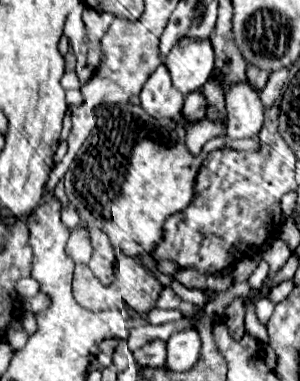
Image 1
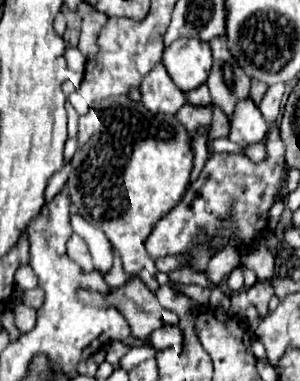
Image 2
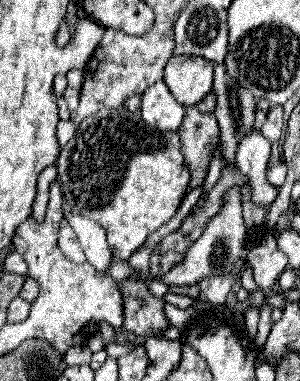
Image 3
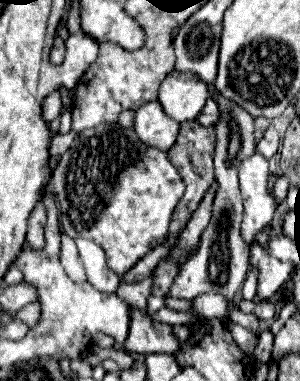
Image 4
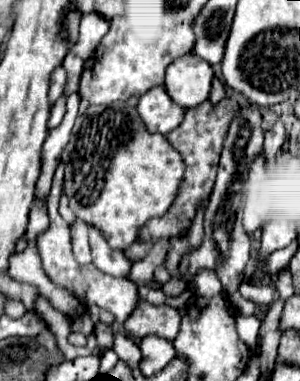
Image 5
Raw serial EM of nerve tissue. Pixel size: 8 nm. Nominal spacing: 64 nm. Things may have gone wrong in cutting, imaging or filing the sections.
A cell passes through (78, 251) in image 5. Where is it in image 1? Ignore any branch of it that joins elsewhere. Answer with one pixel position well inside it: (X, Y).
(78, 247)

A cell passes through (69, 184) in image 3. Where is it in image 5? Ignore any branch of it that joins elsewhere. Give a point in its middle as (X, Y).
(118, 177)

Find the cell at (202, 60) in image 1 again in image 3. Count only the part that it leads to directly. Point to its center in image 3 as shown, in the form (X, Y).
(190, 79)

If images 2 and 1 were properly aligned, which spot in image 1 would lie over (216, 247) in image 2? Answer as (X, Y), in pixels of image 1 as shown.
(228, 241)

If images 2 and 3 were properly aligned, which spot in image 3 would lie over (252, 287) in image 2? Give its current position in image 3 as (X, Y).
(253, 302)

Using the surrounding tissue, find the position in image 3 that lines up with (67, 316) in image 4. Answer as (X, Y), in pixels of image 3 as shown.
(67, 298)

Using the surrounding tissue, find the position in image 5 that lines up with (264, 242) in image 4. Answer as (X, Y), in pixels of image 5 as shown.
(268, 229)

